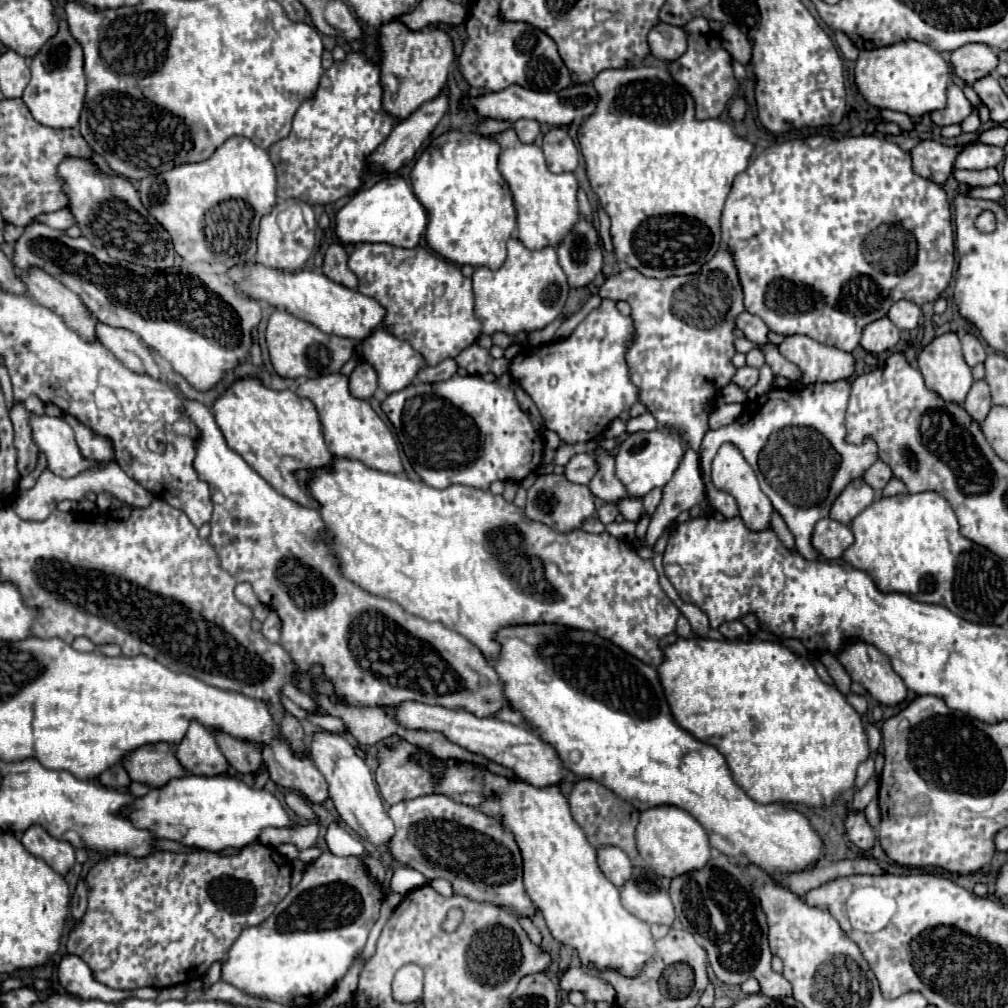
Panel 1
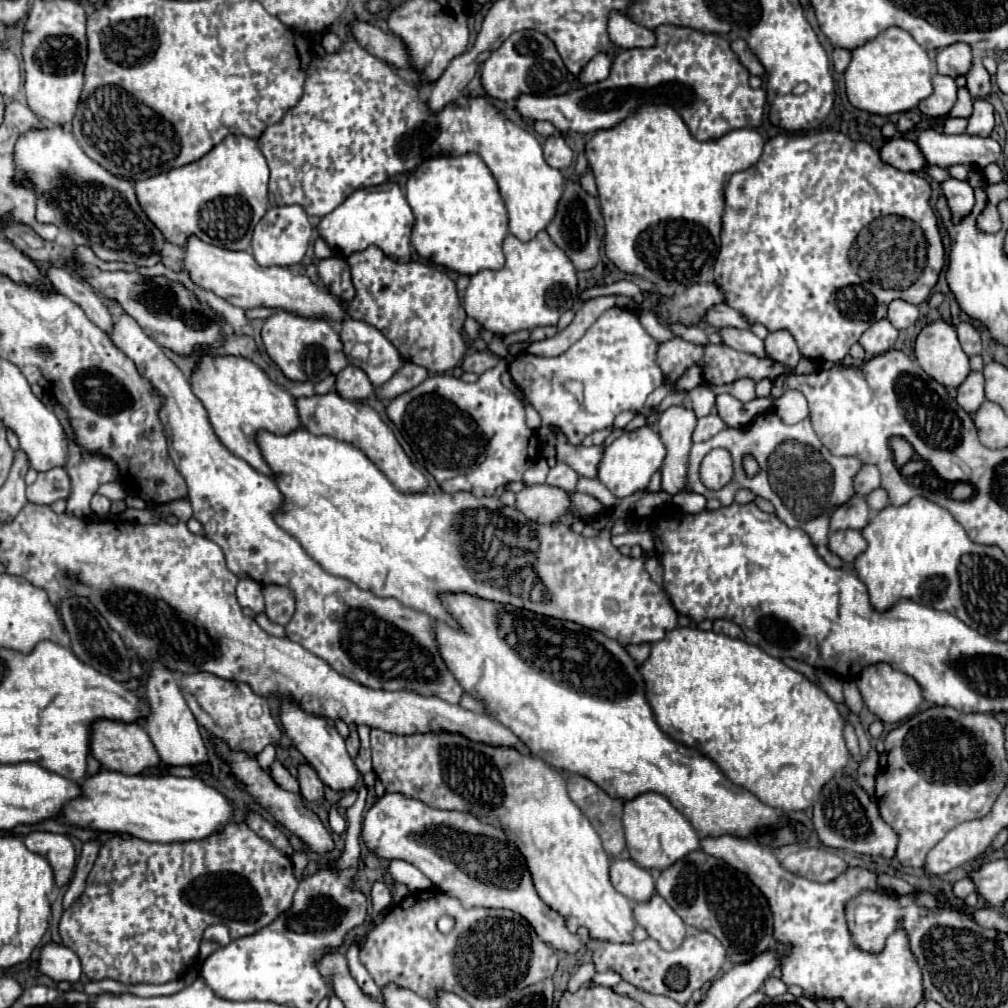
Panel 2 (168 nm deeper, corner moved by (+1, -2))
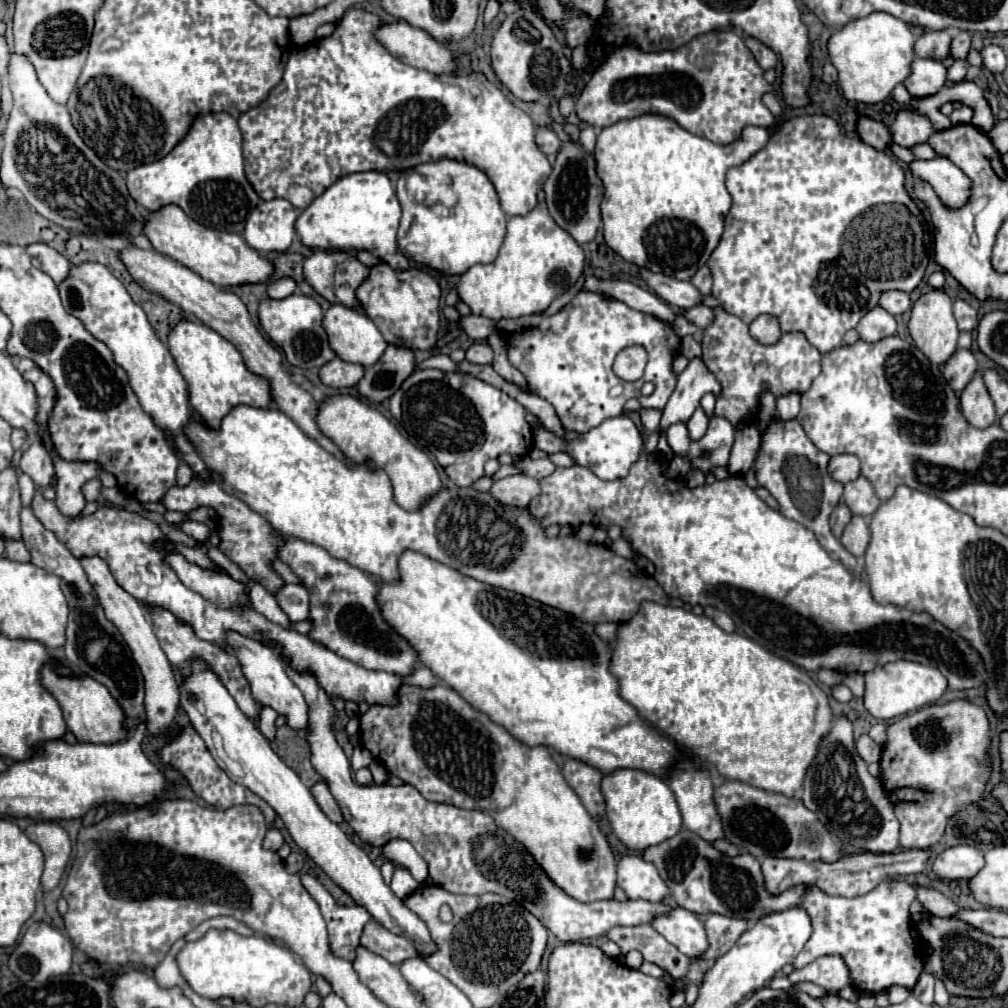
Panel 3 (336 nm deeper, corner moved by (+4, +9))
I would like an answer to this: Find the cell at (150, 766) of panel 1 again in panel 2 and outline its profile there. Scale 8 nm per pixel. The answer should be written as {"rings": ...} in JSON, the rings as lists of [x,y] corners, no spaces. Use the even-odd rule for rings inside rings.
{"rings":[[[97,719],[91,723],[89,753],[107,769],[121,771],[127,775],[143,773],[159,763],[159,755],[155,753],[155,747],[151,745],[151,739],[147,737],[147,731],[143,727],[139,727],[137,723],[123,723],[111,719]]]}

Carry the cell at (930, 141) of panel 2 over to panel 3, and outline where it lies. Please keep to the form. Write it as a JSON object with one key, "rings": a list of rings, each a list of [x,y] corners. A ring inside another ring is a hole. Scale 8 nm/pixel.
{"rings":[[[900,110],[896,114],[896,122],[892,124],[892,134],[896,144],[904,148],[912,148],[916,144],[926,144],[928,138],[934,134],[934,130],[932,130],[932,122],[928,122],[928,118],[924,118],[922,114]]]}

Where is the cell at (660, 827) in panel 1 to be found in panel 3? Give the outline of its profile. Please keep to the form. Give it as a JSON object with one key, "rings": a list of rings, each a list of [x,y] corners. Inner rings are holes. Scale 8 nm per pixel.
{"rings":[[[616,770],[610,776],[604,776],[602,780],[602,792],[606,798],[606,814],[608,814],[608,822],[614,830],[614,834],[620,838],[620,842],[630,848],[630,850],[646,850],[648,846],[656,846],[672,836],[676,836],[682,830],[682,814],[678,810],[676,798],[672,794],[672,790],[668,788],[668,784],[652,774],[640,772],[640,770]]]}

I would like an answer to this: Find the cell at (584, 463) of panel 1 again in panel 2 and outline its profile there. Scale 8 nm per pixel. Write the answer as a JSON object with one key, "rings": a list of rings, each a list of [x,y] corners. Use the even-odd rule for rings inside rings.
{"rings":[[[557,463],[557,465],[549,471],[549,475],[547,475],[547,485],[559,487],[559,489],[571,493],[571,491],[575,491],[577,479],[579,479],[579,475],[577,475],[569,465]]]}

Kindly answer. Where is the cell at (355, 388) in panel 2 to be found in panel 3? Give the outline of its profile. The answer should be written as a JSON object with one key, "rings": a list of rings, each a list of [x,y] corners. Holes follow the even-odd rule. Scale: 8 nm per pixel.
{"rings":[[[334,358],[332,362],[324,364],[320,370],[320,380],[332,388],[356,386],[362,376],[364,376],[364,366],[350,364],[350,362],[344,362],[340,358]]]}

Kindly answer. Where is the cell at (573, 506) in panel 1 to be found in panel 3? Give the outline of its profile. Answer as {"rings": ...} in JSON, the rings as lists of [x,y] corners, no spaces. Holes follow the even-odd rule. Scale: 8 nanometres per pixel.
{"rings":[[[526,474],[506,476],[506,478],[494,482],[490,494],[506,506],[526,508],[532,502],[532,498],[536,498],[536,494],[540,494],[540,482],[534,478],[528,478]]]}

